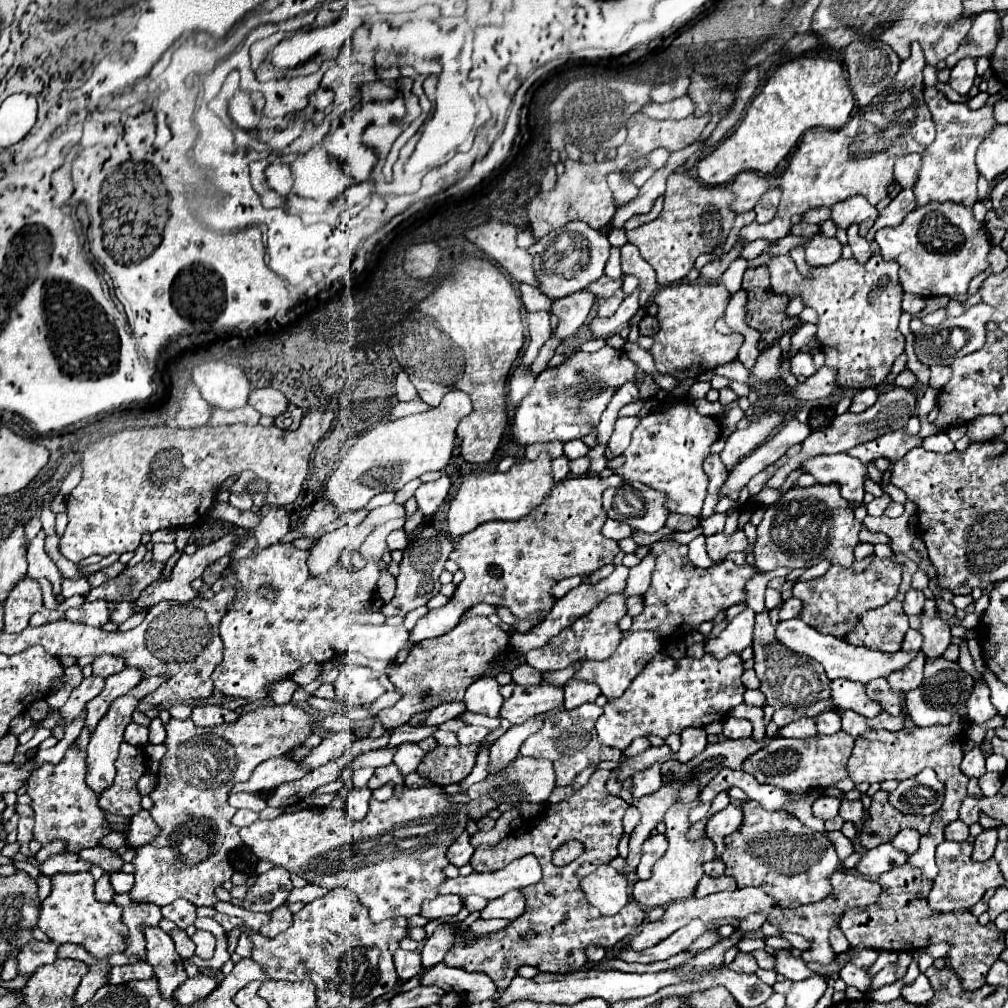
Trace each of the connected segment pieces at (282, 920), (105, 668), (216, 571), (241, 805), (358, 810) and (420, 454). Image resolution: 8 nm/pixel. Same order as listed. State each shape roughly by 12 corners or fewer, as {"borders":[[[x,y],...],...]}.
{"borders":[[[283,903],[271,913],[271,921],[259,929],[273,939],[293,923],[291,911]],[[111,655],[93,661],[93,675],[107,679],[125,669],[123,659]],[[219,559],[201,575],[205,585],[213,585],[231,559]],[[251,793],[229,795],[235,809],[261,811],[267,803]],[[351,789],[347,817],[361,821],[367,815],[371,789]],[[469,395],[377,423],[331,473],[337,517],[445,469]]]}

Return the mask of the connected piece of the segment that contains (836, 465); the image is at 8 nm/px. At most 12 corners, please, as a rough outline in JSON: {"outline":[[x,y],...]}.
{"outline":[[847,453],[803,463],[817,483],[835,483],[863,501],[867,465]]}

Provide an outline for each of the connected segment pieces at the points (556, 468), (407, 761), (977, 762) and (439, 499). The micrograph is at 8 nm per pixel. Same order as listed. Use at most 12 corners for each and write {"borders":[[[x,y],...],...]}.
{"borders":[[[553,459],[551,475],[561,481],[569,475],[569,459]],[[401,743],[393,763],[401,775],[413,773],[427,751]],[[979,745],[965,753],[961,771],[967,777],[985,773],[985,755]],[[449,477],[415,491],[417,509],[433,515],[445,501]]]}

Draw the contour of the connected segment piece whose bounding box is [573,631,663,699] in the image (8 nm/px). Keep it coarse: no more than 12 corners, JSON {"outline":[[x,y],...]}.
{"outline":[[629,631],[605,661],[579,659],[573,679],[607,699],[625,693],[663,649],[655,631]]}

